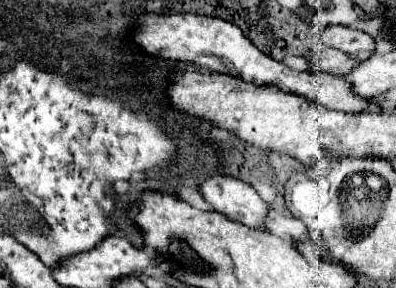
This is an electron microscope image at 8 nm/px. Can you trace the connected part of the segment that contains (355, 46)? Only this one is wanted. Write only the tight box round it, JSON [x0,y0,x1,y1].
[320,25,374,55]

